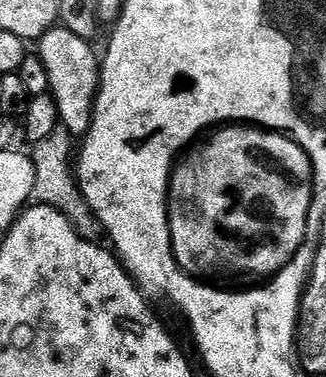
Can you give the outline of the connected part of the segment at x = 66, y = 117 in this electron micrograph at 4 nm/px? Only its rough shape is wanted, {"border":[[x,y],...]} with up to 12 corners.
{"border":[[56,26],[37,42],[70,137],[93,122],[100,57]]}

